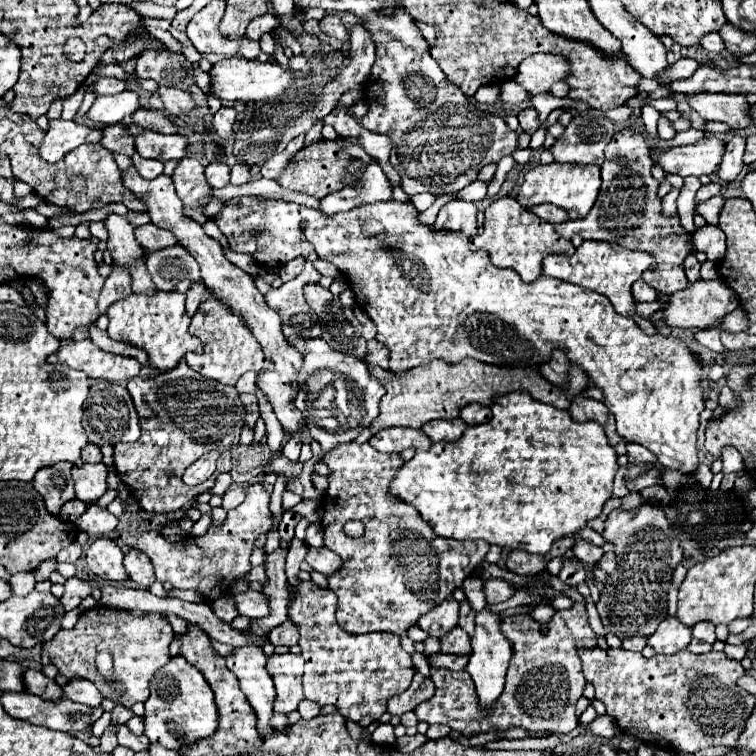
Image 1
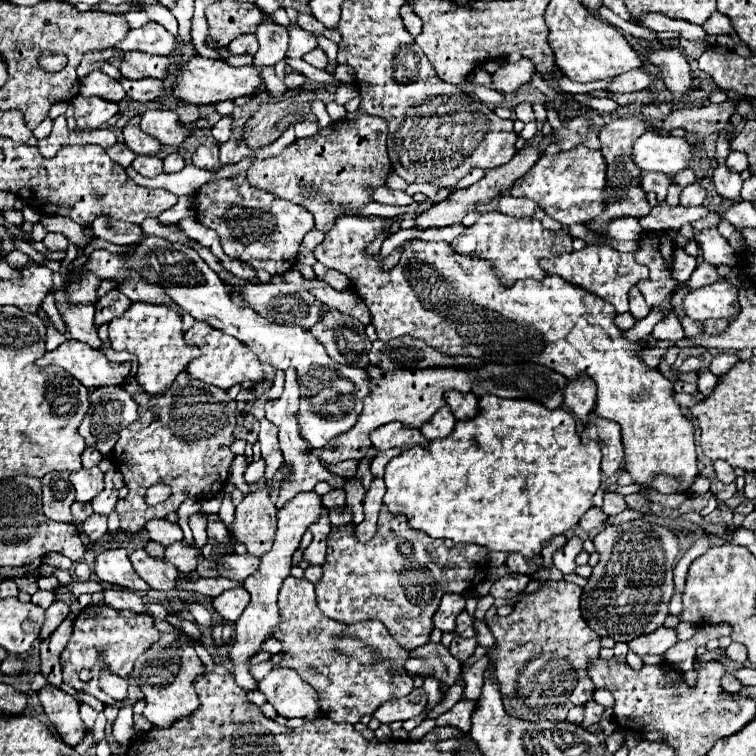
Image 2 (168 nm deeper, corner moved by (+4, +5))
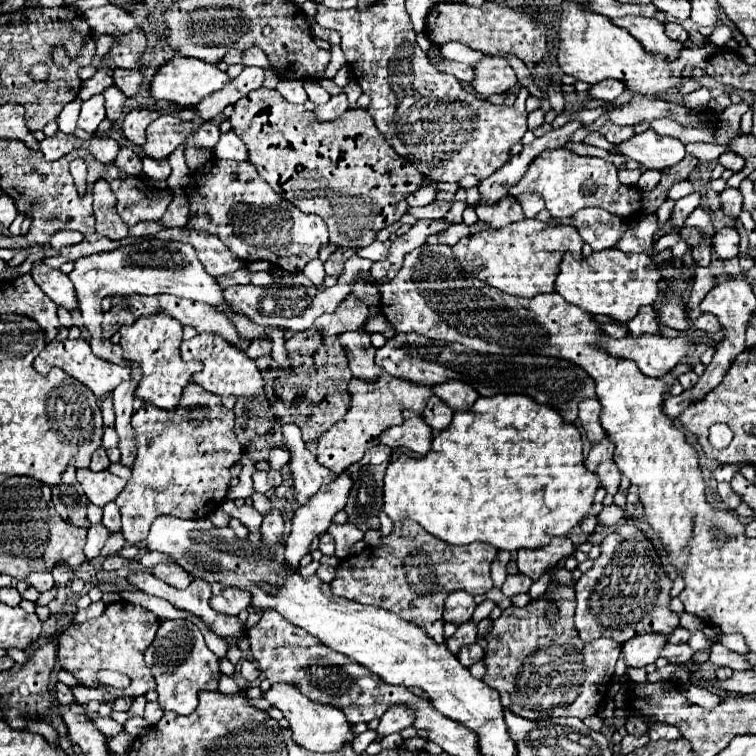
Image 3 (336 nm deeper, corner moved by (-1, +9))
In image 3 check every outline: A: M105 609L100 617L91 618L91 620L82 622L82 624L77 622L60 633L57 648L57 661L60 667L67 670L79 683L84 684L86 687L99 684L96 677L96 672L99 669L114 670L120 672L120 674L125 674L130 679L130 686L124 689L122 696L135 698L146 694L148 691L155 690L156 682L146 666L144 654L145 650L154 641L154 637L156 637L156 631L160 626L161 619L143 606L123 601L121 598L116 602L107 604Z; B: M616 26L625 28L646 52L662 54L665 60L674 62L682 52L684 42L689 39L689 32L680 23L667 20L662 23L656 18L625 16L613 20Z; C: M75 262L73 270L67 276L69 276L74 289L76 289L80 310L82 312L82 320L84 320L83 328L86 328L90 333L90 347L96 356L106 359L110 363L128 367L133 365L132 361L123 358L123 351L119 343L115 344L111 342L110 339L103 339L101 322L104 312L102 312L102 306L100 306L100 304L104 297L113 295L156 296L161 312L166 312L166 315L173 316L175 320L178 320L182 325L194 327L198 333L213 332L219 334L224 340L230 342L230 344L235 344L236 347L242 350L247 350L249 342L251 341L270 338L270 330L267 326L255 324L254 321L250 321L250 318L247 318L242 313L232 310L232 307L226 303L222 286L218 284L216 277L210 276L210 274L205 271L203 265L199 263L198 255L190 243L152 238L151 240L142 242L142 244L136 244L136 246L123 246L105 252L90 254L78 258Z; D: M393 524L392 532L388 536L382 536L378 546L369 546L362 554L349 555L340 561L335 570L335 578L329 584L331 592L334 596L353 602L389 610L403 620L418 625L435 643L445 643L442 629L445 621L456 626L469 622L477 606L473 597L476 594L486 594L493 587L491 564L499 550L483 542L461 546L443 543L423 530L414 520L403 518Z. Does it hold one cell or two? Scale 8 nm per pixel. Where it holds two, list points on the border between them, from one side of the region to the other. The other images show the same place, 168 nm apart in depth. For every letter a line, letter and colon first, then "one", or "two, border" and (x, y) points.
A: one
B: two, border (665, 24), (665, 34), (670, 39), (678, 40), (682, 43)
C: two, border (156, 296), (169, 293), (208, 303), (221, 311), (235, 331), (248, 342)
D: two, border (473, 596), (465, 590), (452, 592), (444, 600), (442, 613), (444, 621)

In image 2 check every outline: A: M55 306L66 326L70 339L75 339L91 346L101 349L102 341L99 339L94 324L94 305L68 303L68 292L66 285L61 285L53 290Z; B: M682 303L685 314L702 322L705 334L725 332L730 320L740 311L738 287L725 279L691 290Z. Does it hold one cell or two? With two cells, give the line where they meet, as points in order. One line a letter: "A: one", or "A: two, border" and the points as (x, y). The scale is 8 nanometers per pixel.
A: one
B: two, border (729, 321), (726, 318), (710, 318), (702, 322)

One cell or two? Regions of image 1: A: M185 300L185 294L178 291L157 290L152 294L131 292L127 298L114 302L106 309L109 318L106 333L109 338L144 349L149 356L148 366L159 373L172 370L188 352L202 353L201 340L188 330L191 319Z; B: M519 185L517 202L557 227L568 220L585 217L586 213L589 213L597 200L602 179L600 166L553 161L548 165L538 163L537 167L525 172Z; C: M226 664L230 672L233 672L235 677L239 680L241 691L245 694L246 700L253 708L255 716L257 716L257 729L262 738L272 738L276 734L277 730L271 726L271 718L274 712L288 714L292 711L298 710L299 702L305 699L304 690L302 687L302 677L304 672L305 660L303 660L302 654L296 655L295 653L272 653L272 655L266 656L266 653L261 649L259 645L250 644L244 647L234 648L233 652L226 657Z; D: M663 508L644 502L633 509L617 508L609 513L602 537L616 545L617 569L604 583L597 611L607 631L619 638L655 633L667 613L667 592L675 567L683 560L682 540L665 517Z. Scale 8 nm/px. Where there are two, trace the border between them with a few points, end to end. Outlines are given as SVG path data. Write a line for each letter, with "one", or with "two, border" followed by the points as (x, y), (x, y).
A: one
B: two, border (529, 207), (542, 203), (556, 204), (567, 213), (570, 219)
C: two, border (267, 656), (265, 668), (275, 689), (274, 711)
D: one

